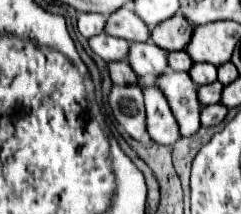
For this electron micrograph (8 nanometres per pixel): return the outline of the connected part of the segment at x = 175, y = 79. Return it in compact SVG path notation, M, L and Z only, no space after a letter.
M170 69L164 75L160 75L156 83L162 87L170 103L170 109L178 119L180 133L184 137L194 135L200 129L200 111L202 111L202 105L198 101L198 85L194 85L188 73L176 73Z

